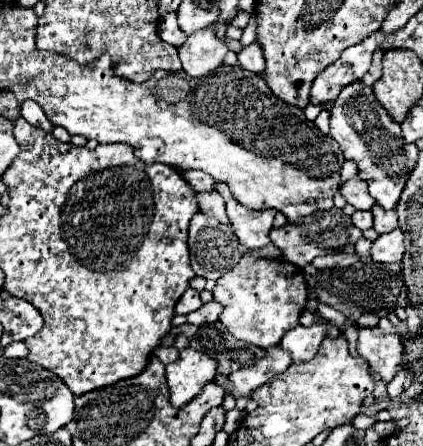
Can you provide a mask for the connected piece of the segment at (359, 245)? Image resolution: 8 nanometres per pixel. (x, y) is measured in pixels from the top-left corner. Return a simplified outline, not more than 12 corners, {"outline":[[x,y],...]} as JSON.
{"outline":[[361,237],[355,244],[355,250],[362,262],[371,262],[372,242]]}

